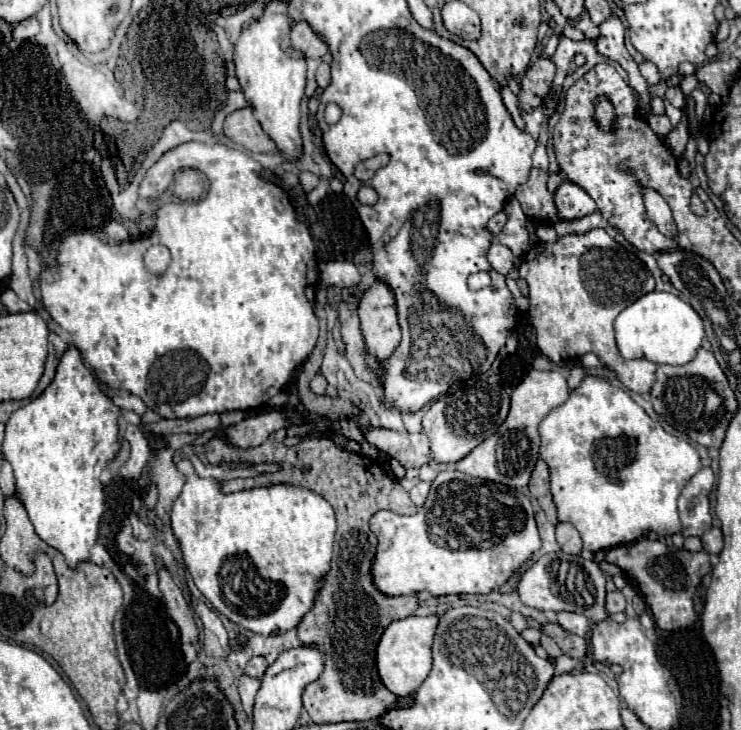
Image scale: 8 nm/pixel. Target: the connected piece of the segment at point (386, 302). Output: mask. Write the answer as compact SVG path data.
M375 281L359 299L359 319L367 353L375 359L387 359L401 341L397 323L395 295L383 281Z

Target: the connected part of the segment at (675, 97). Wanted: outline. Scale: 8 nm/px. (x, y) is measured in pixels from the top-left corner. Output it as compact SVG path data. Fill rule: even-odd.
M671 87L671 89L667 91L667 99L669 99L669 103L671 103L673 107L677 107L677 109L683 109L683 105L685 105L685 95L683 95L683 91L681 91L679 87Z

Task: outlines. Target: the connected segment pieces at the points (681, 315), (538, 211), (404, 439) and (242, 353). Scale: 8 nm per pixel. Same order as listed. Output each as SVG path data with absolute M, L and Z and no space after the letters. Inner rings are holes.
M651 291L619 313L615 319L615 337L625 359L645 357L657 365L685 365L701 349L705 327L697 311L681 297L663 291Z
M531 169L529 181L525 185L519 185L519 189L515 191L515 197L521 203L527 217L535 217L555 225L561 219L557 215L553 193L547 189L547 177L549 177L547 171Z
M369 429L365 441L397 459L405 469L421 467L431 461L429 439L425 433L397 433L389 429Z
M191 141L191 143L179 145L179 147L171 149L171 151L167 151L147 171L147 175L145 175L145 179L141 183L139 195L141 197L155 197L155 195L163 193L173 183L173 173L179 171L179 169L185 169L185 165L197 167L197 169L201 169L207 175L207 179L209 179L209 193L207 193L205 199L191 201L191 203L185 201L185 203L167 203L167 205L161 205L159 211L157 211L157 221L155 221L153 233L147 239L141 239L141 241L129 241L125 245L111 245L111 243L105 243L99 237L91 235L91 233L71 233L59 245L57 265L53 269L49 269L49 267L43 269L41 271L41 279L39 279L43 307L53 317L55 323L59 323L65 331L69 331L73 345L83 353L85 363L89 363L93 367L97 379L101 383L109 385L109 387L127 389L129 393L141 397L143 403L149 409L153 409L155 413L159 413L163 419L199 417L199 415L205 415L205 413L225 413L225 411L235 411L239 407L241 407L241 411L247 411L247 409L255 409L255 407L267 403L289 381L289 377L293 375L293 371L297 369L297 365L301 365L307 359L307 355L311 353L311 349L315 347L315 341L319 337L319 321L317 321L317 317L313 313L315 283L317 283L315 245L313 245L309 229L301 221L297 221L295 209L289 203L289 199L283 193L283 189L277 187L275 183L263 179L261 173L259 173L263 167L255 159L251 159L249 155L245 155L243 151L233 149L233 147L225 145L225 143L205 145L205 143ZM155 243L165 245L171 251L171 265L169 265L169 269L161 277L149 273L143 267L143 253L145 253L145 249L149 249Z

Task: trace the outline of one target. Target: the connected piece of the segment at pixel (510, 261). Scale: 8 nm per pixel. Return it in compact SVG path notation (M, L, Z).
M497 241L491 243L491 247L489 247L489 251L487 251L487 259L489 259L491 267L493 267L497 273L501 273L501 275L507 275L507 273L511 271L511 267L515 265L513 253L511 253L505 245L501 245L501 243L497 243Z

